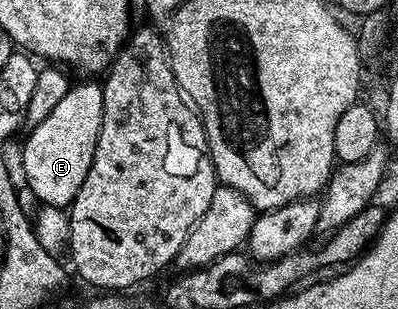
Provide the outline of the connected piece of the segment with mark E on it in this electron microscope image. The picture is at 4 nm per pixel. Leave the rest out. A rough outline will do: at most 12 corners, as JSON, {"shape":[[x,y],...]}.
{"shape":[[77,82],[27,132],[24,179],[71,208],[90,173],[104,89]]}

